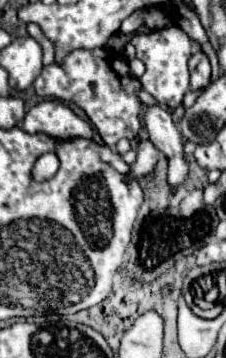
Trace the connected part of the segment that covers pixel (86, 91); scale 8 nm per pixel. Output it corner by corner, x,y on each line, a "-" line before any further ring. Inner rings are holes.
107,49
71,51
61,63
43,67
33,87
39,97
55,97
81,107
109,147
115,147
121,137
133,139
141,129
139,117
143,113
143,103
135,95
139,79
129,73
127,61
121,53
111,53

